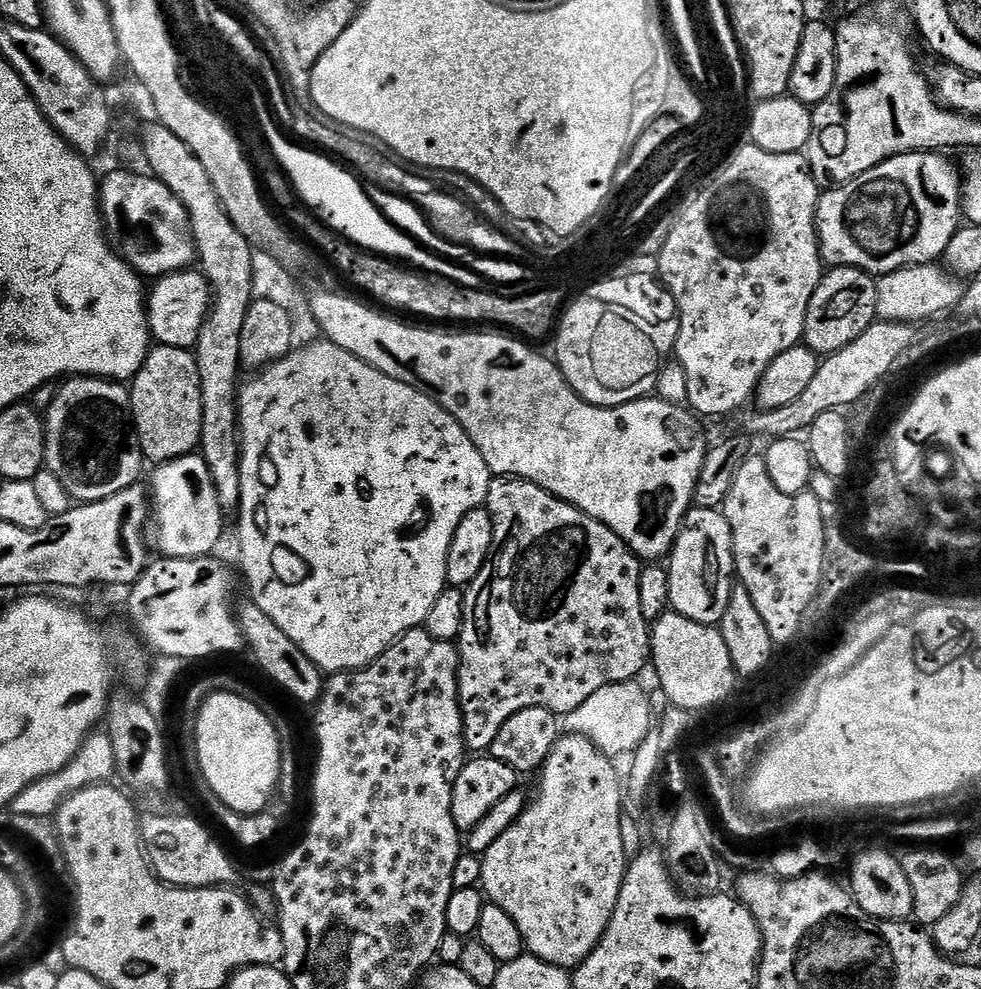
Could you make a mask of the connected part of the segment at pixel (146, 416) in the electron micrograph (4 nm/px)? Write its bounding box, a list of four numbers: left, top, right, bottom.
[130,346,202,461]

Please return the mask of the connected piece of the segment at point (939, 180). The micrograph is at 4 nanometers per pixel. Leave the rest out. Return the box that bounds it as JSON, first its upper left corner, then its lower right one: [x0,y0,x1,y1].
[816,150,962,278]

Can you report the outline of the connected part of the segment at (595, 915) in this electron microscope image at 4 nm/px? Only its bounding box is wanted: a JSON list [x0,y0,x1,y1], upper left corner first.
[479,735,626,969]

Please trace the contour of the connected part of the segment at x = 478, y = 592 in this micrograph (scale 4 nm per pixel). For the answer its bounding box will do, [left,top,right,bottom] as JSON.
[458,476,650,749]

